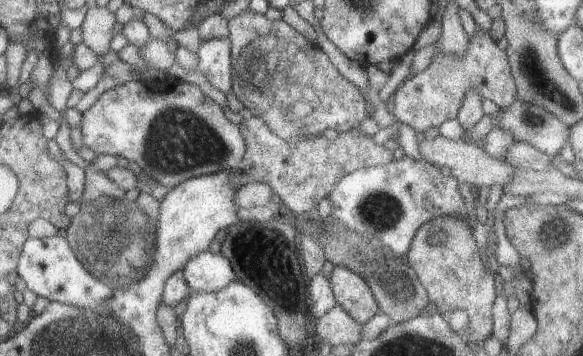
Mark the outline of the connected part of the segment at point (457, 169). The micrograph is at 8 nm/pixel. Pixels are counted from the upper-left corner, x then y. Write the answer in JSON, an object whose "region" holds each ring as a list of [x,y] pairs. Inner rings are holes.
{"region":[[[441,135],[431,140],[421,140],[417,144],[419,156],[423,161],[427,161],[437,167],[447,166],[450,170],[450,176],[459,183],[465,182],[469,185],[473,184],[478,189],[480,186],[488,186],[491,184],[499,184],[502,186],[505,182],[511,180],[513,176],[513,167],[505,161],[489,158],[485,151],[476,146],[474,143],[465,143],[464,141],[454,141],[443,138]]]}

